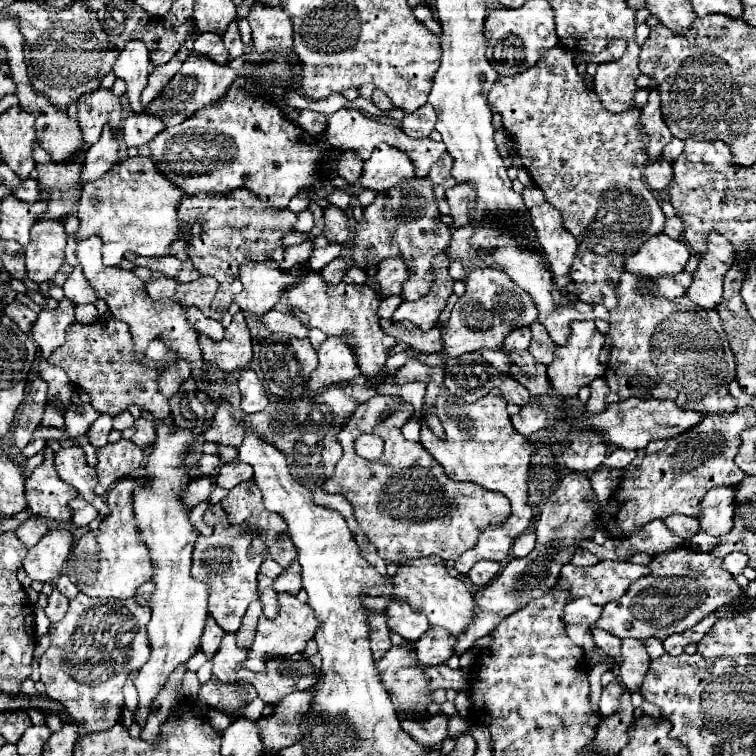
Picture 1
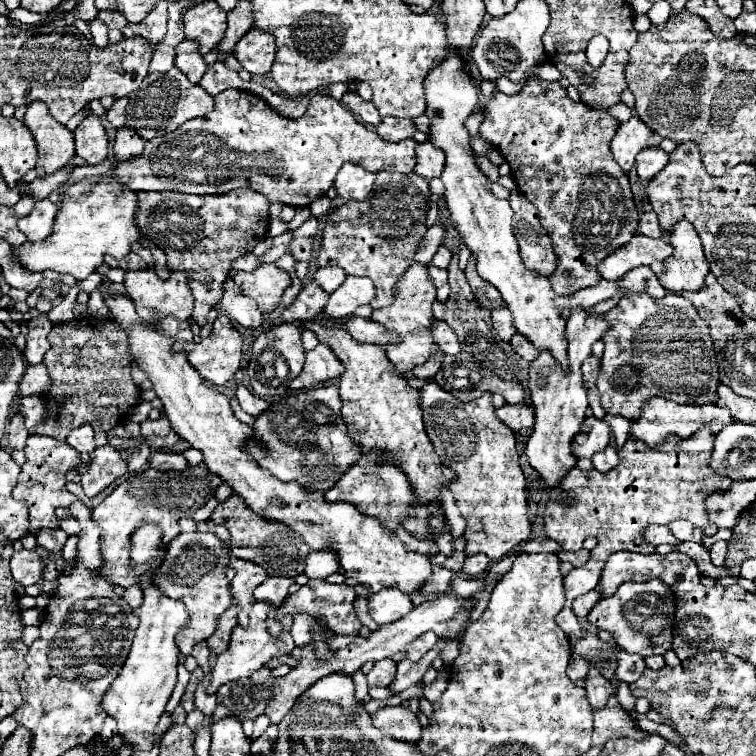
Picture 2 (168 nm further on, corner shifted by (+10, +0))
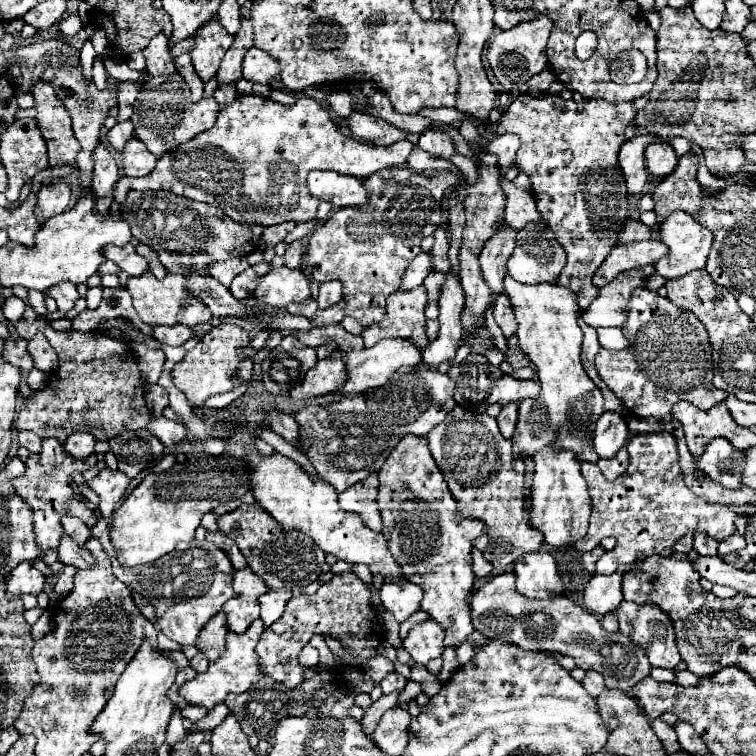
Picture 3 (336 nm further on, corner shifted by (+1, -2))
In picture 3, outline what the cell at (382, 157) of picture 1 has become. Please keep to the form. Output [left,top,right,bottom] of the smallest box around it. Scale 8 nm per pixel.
[307,171,367,209]

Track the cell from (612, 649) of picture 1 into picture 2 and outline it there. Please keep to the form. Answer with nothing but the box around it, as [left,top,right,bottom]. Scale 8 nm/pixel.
[616,649,646,683]

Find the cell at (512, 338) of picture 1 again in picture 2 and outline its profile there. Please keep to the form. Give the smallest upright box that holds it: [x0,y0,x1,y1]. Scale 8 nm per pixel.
[492,309,516,341]

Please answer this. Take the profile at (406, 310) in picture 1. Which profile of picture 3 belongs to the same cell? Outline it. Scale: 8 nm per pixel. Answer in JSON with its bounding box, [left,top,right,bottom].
[361,285,427,349]

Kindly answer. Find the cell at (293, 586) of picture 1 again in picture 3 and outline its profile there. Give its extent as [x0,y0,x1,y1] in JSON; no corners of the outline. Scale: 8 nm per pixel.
[259,589,291,627]

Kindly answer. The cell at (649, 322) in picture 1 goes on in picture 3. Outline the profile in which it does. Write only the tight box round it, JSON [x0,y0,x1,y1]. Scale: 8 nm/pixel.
[595,289,727,419]

